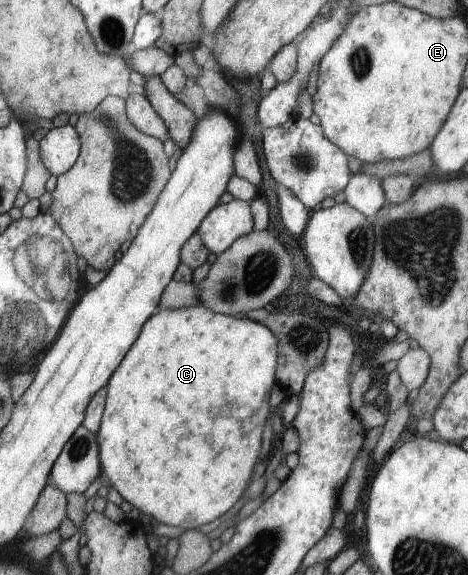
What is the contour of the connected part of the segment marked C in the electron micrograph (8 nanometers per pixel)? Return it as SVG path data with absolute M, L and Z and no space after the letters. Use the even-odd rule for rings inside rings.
M198 305L183 309L159 310L143 326L138 340L131 346L130 352L120 362L114 376L107 384L107 404L103 412L103 420L96 433L99 441L100 462L103 463L103 476L109 480L111 486L116 488L123 500L136 506L140 512L150 514L157 522L178 526L182 530L190 530L202 527L202 524L228 512L242 496L244 488L248 486L248 480L252 476L254 464L258 460L260 442L262 442L262 430L264 422L270 414L268 394L272 387L278 383L276 369L279 366L279 339L263 323L248 320L245 316L224 316L208 308Z

